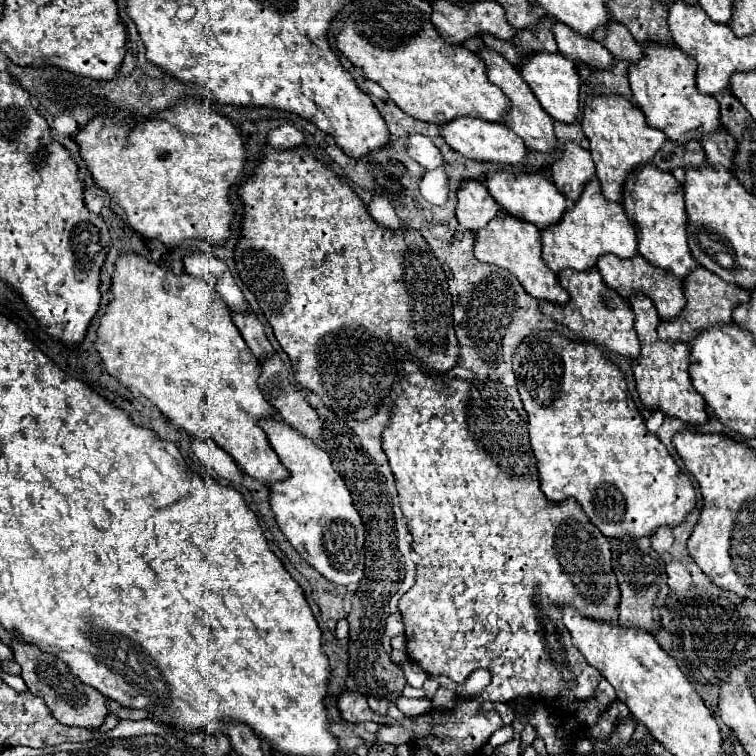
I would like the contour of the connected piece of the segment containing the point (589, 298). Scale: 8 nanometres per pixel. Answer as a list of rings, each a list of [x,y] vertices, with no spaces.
[[[595,268],[593,272],[561,272],[559,280],[561,280],[561,286],[569,292],[569,302],[567,304],[539,302],[543,314],[567,326],[583,340],[587,342],[593,340],[595,344],[601,344],[615,354],[621,354],[627,358],[635,358],[639,354],[639,340],[633,330],[635,316],[633,316],[631,304],[619,292],[611,292],[611,288],[605,286],[605,282],[601,280],[601,274]]]

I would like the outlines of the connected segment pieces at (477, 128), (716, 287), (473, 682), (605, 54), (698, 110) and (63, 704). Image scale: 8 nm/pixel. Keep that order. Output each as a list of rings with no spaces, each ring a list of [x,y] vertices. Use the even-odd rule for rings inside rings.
[[[455,118],[451,122],[445,122],[439,126],[441,136],[445,138],[445,142],[459,154],[473,158],[473,160],[495,160],[495,162],[507,162],[507,164],[523,164],[525,162],[525,154],[527,148],[523,144],[523,140],[509,130],[505,124],[501,122],[485,122],[479,118]]]
[[[697,266],[689,276],[683,280],[685,286],[685,298],[687,304],[681,310],[681,314],[673,320],[661,322],[657,328],[657,334],[661,340],[681,340],[689,342],[701,328],[719,326],[719,324],[731,324],[731,312],[737,304],[745,304],[751,300],[751,294],[745,292],[745,288],[737,288],[737,284],[725,284],[719,276],[713,276],[713,272]]]
[[[477,670],[469,676],[469,680],[465,684],[455,684],[453,680],[449,680],[445,676],[443,678],[441,676],[431,676],[431,678],[435,678],[441,686],[447,686],[447,688],[455,690],[457,696],[475,696],[477,692],[481,692],[487,686],[487,682],[491,680],[491,674],[487,670]]]
[[[555,22],[555,26],[551,28],[555,42],[559,46],[559,52],[565,54],[567,58],[575,60],[575,62],[585,62],[589,66],[595,68],[611,68],[613,64],[613,56],[607,48],[603,48],[599,42],[595,42],[589,36],[581,36],[579,32],[571,30],[569,26]]]
[[[647,44],[641,62],[629,66],[629,86],[633,92],[633,102],[643,110],[647,124],[665,132],[669,140],[687,144],[691,136],[713,134],[719,122],[719,104],[713,96],[695,92],[695,70],[693,58],[683,54],[677,46],[661,48],[661,44]]]
[[[15,632],[11,636],[13,636],[11,650],[13,650],[15,662],[21,664],[21,678],[25,680],[31,694],[45,700],[47,708],[53,712],[57,722],[65,726],[81,726],[89,730],[99,728],[107,716],[105,696],[101,696],[101,692],[97,692],[95,688],[81,684],[81,680],[77,680],[77,676],[69,672],[69,666],[57,660],[53,654],[37,648],[37,644],[29,644],[29,642],[23,644],[21,640],[17,640]]]

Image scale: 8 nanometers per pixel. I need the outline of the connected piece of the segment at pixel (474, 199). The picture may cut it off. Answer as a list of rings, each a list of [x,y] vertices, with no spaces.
[[[469,178],[459,184],[455,214],[461,226],[477,232],[479,228],[485,228],[493,216],[499,214],[499,208],[485,184]]]

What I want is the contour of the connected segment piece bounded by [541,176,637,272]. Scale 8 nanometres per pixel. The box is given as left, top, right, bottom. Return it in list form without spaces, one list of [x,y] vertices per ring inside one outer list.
[[[595,176],[587,182],[573,208],[565,210],[565,216],[561,216],[561,224],[557,224],[557,228],[549,228],[549,232],[541,232],[541,244],[541,256],[553,272],[565,268],[589,270],[595,266],[597,258],[607,252],[617,254],[621,258],[631,258],[637,252],[635,228],[627,220],[623,204],[609,204]]]

